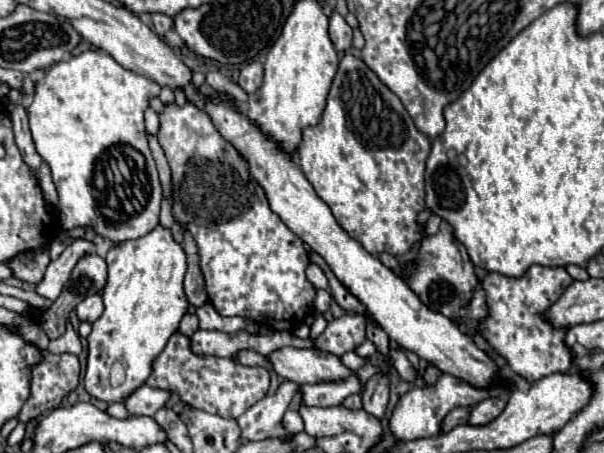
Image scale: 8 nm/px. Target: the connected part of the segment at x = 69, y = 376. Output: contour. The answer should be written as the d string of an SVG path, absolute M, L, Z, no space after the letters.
M42 351L42 361L32 373L32 395L24 403L18 419L30 421L42 413L56 409L60 401L78 387L80 383L80 361L76 355L52 355Z

